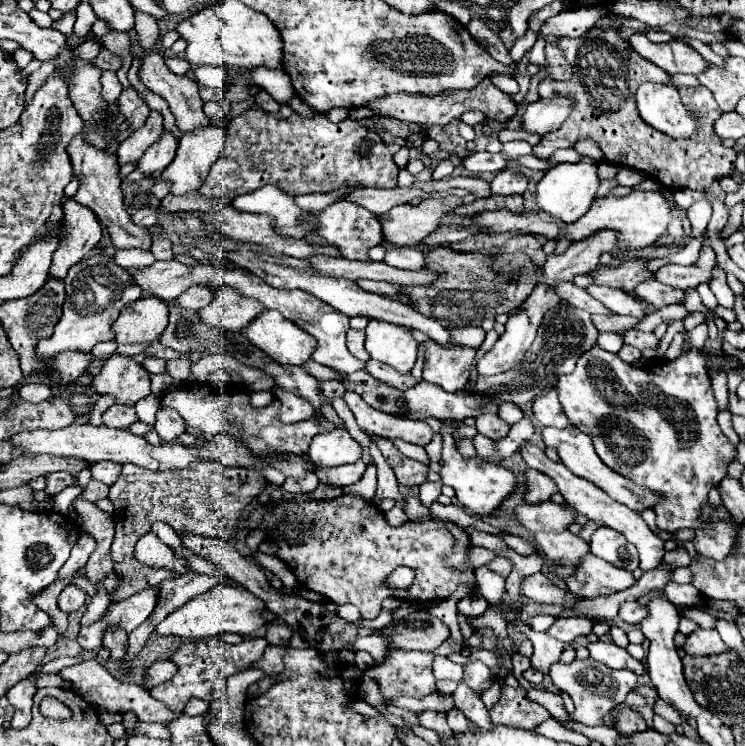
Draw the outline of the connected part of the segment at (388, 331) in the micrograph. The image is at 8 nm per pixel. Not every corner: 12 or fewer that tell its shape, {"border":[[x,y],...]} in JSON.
{"border":[[370,321],[366,351],[408,375],[418,343],[406,327]]}

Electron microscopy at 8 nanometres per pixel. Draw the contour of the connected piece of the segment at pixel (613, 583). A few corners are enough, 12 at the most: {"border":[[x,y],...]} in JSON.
{"border":[[588,553],[564,577],[594,599],[632,587],[630,571]]}

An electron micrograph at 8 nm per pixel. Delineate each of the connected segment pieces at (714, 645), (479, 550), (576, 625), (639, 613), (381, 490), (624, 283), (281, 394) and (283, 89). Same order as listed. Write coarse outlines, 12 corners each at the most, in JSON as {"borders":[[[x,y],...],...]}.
{"borders":[[[698,629],[684,643],[686,655],[726,651],[718,631]],[[471,547],[471,569],[488,563],[496,553],[483,547]],[[586,617],[558,619],[546,635],[568,645],[592,631]],[[624,601],[618,617],[626,623],[640,623],[644,607],[638,601]],[[370,445],[370,455],[378,467],[376,499],[402,499],[392,467]],[[644,259],[622,265],[596,265],[592,283],[632,293],[652,273]],[[274,387],[282,403],[278,419],[298,423],[312,419],[312,405],[294,393]],[[246,69],[252,81],[278,103],[288,103],[294,89],[284,69]]]}

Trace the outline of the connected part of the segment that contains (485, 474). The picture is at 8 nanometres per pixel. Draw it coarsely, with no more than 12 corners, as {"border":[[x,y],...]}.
{"border":[[444,437],[440,477],[456,501],[490,515],[512,493],[510,469],[462,457]]}

